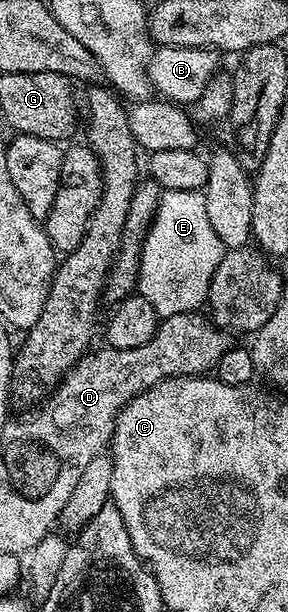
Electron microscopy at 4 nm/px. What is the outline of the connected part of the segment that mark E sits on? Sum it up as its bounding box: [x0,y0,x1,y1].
[138,190,225,319]

